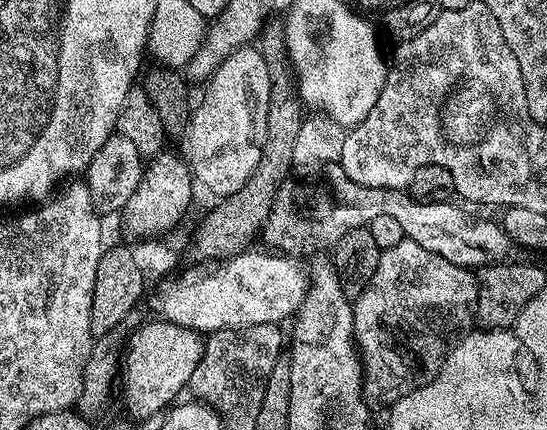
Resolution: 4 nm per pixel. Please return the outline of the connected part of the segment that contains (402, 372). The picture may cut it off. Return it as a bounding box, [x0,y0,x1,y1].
[352,238,478,406]

